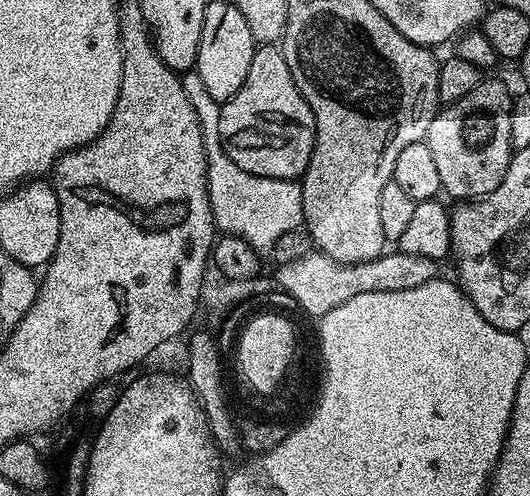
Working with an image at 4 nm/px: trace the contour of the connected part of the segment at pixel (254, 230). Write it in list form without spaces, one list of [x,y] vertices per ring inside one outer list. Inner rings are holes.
[[[191,69],[181,76],[182,86],[196,109],[202,126],[202,136],[206,146],[206,188],[210,194],[210,208],[214,214],[214,226],[219,232],[236,237],[244,237],[252,249],[259,253],[273,252],[276,237],[297,231],[302,222],[302,189],[295,180],[260,177],[240,169],[228,153],[224,153],[220,141],[220,104],[204,89],[197,70]]]

